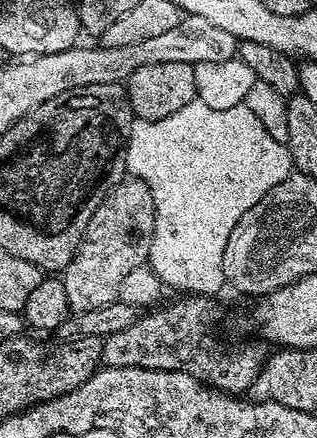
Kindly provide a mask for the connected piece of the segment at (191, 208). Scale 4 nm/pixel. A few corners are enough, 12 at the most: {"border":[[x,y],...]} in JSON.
{"border":[[248,103],[134,119],[148,267],[208,297],[239,218],[294,171]]}

